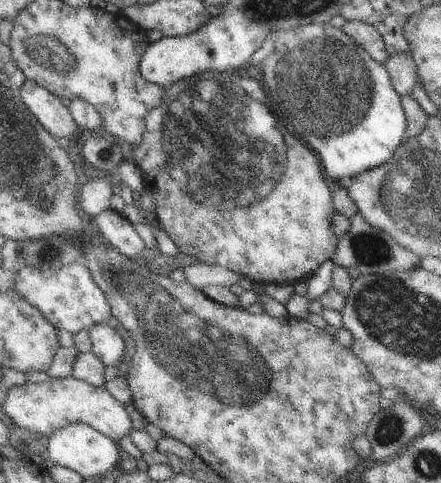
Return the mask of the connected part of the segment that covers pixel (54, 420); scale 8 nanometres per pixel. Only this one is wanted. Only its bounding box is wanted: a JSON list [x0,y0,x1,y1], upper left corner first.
[2,377,133,444]

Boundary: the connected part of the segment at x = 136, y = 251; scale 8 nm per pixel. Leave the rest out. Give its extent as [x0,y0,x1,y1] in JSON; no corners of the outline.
[94,208,146,260]

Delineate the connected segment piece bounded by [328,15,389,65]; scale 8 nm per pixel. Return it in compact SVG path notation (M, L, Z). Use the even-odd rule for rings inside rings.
M341 15L335 16L328 23L348 34L378 63L384 65L389 59L384 40L374 26L361 21L346 21Z

